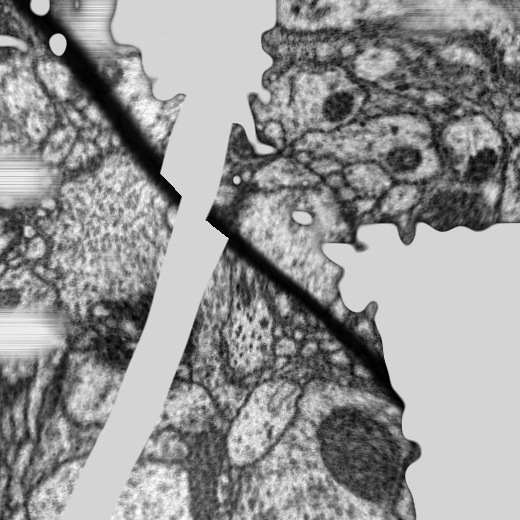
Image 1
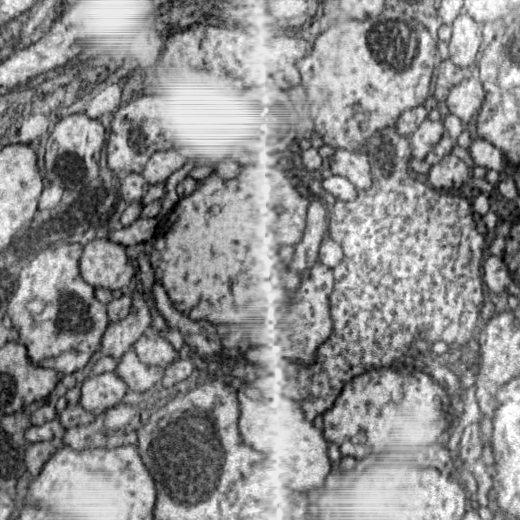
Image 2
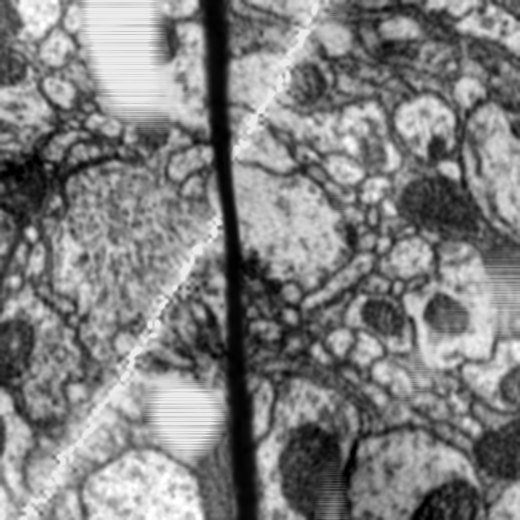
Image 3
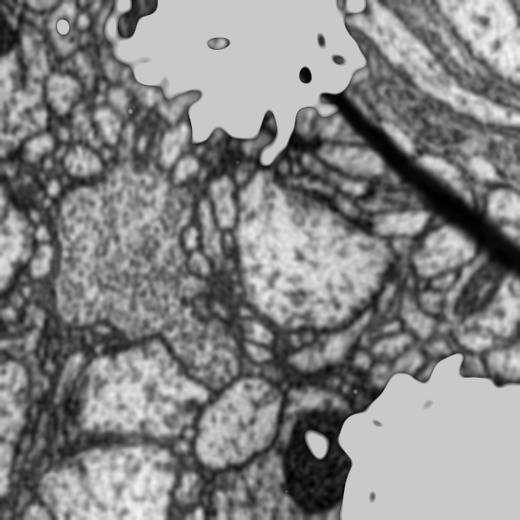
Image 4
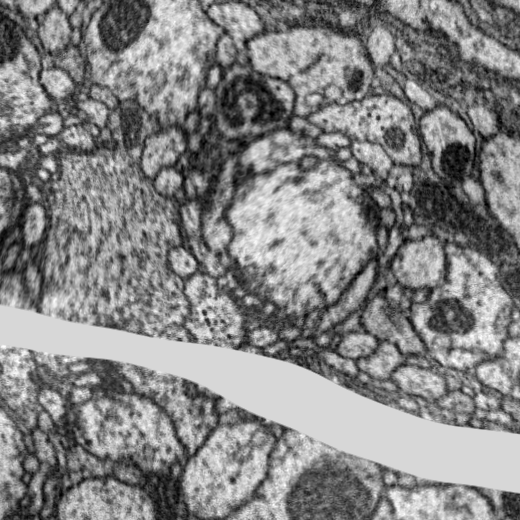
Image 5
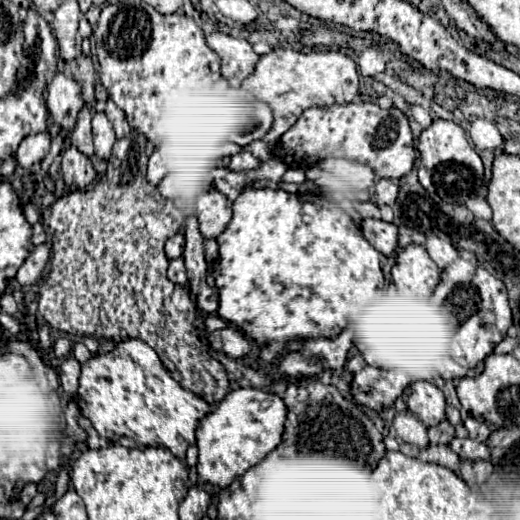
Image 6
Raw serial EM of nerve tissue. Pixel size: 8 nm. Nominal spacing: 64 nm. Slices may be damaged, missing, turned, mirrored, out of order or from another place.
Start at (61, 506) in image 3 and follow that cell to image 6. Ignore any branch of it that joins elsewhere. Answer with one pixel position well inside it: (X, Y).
(71, 512)

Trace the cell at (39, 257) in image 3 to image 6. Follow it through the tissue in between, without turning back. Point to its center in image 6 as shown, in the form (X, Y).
(32, 271)

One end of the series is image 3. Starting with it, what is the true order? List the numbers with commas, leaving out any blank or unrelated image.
3, 1, 5, 2, 4, 6

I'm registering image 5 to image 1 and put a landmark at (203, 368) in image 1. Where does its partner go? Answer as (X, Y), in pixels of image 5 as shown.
(152, 386)

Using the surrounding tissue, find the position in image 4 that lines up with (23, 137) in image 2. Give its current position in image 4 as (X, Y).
(490, 175)

